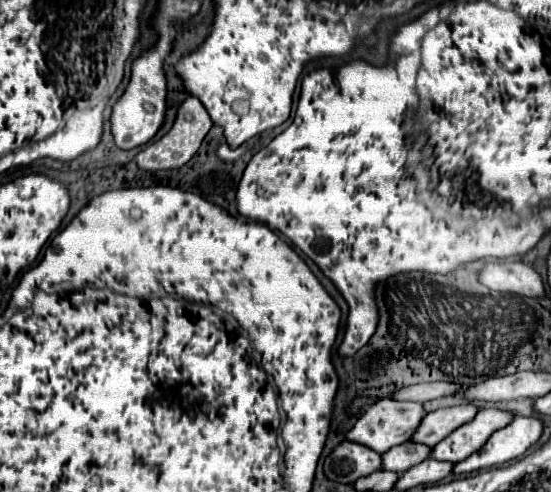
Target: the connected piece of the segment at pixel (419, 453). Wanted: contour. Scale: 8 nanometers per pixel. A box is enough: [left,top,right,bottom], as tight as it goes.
[383,441,431,473]

